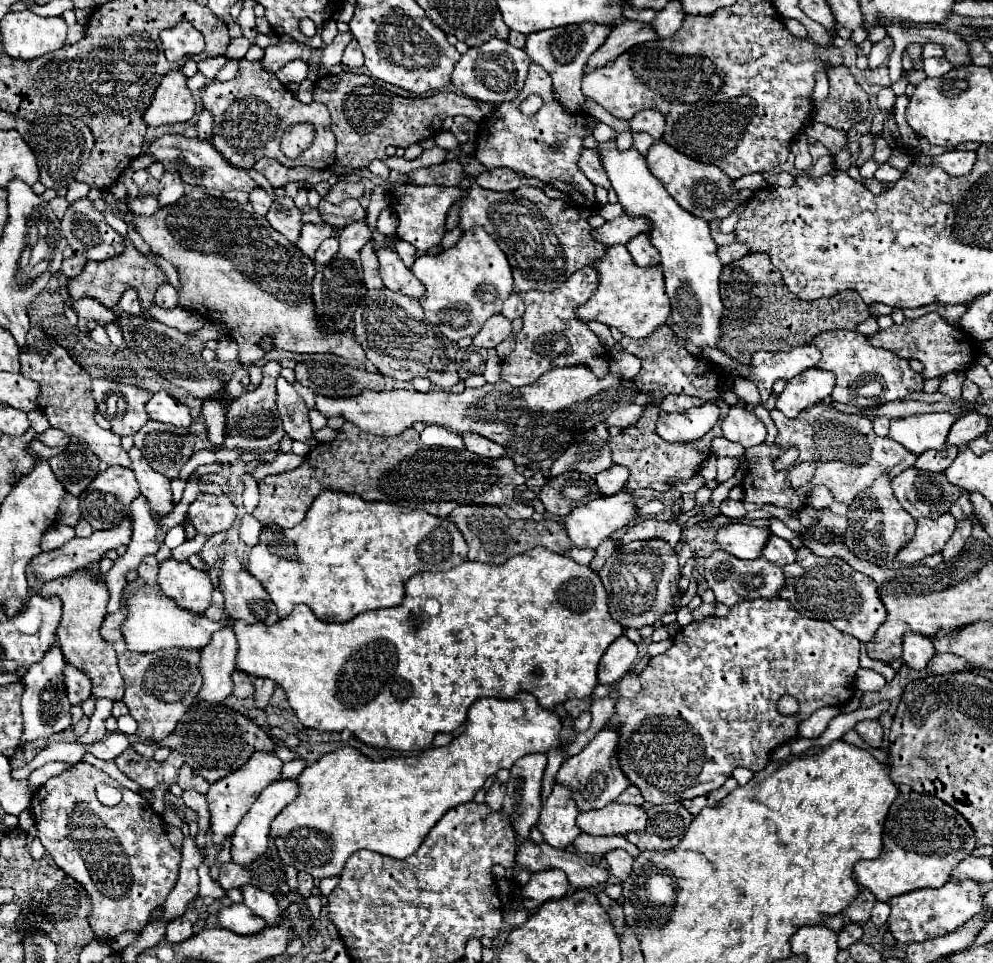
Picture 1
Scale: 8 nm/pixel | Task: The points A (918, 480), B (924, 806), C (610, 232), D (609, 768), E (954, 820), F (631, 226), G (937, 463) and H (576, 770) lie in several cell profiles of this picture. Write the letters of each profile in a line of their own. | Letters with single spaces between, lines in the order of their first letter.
A
B E
C F
D H
G

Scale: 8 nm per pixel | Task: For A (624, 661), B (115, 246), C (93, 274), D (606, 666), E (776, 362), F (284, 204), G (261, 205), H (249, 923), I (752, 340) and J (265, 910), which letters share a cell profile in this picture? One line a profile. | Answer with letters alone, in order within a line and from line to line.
A D
B
C
E
F
G
H
I
J

